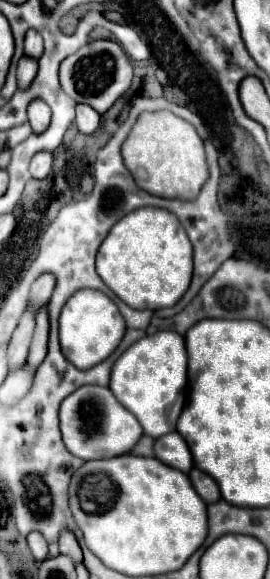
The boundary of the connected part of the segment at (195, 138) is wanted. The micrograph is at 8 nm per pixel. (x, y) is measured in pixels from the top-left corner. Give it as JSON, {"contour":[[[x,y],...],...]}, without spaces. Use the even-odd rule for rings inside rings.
{"contour":[[[169,110],[141,112],[127,140],[123,142],[121,156],[137,186],[163,198],[193,200],[209,176],[203,140],[187,120]]]}

